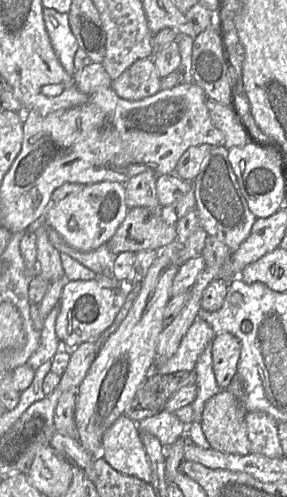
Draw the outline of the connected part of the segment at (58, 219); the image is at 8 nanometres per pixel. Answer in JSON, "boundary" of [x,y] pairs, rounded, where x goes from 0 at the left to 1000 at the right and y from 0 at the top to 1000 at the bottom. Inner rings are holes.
{"boundary":[[[352,364],[300,370],[279,384],[233,392],[206,406],[178,408],[150,447],[195,463],[244,495],[307,507],[373,491],[432,445],[446,421],[436,370]]]}

